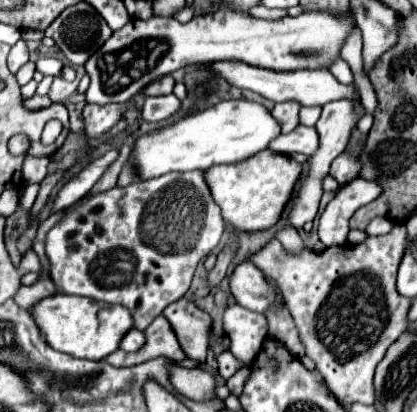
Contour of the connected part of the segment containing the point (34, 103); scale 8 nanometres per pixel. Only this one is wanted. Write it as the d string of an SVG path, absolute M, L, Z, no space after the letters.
M32 96L32 98L28 98L28 100L24 100L24 106L28 108L28 110L40 110L40 108L44 108L44 106L50 106L52 104L52 100L48 98L48 96Z

